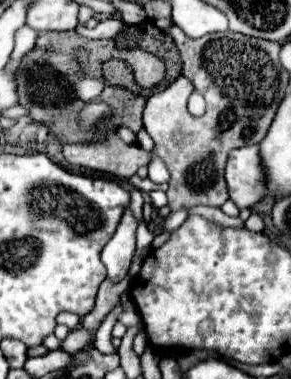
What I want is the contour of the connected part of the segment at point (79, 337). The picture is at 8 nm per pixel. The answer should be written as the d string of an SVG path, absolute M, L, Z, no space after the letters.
M75 328L75 330L71 330L71 332L67 334L67 338L61 342L61 350L73 354L73 352L81 350L83 346L89 346L89 342L91 342L91 334L89 334L87 330L83 330L83 328Z

